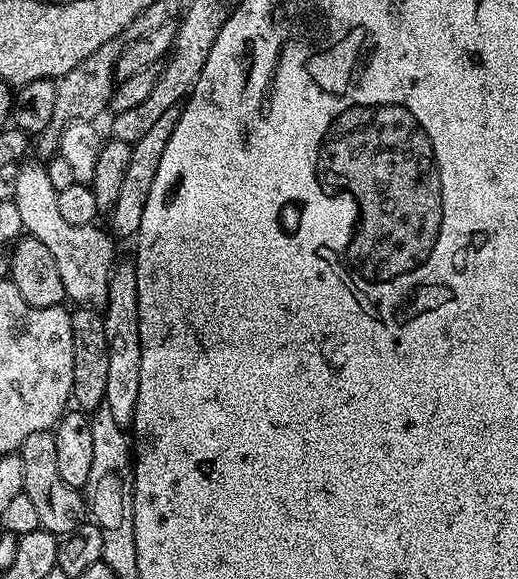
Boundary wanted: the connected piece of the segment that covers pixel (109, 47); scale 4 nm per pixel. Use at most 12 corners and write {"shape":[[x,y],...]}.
{"shape":[[121,38],[56,79],[55,116],[36,157],[58,153],[71,122],[109,110]]}

